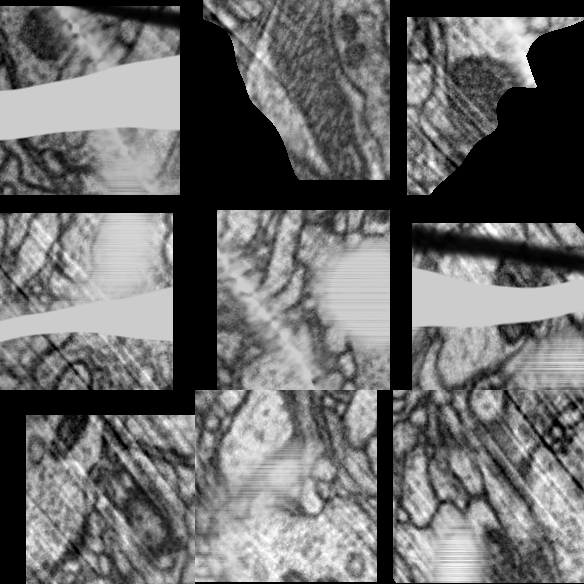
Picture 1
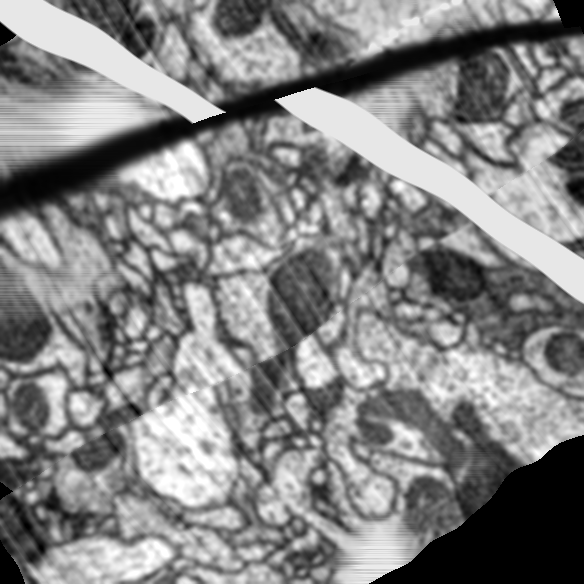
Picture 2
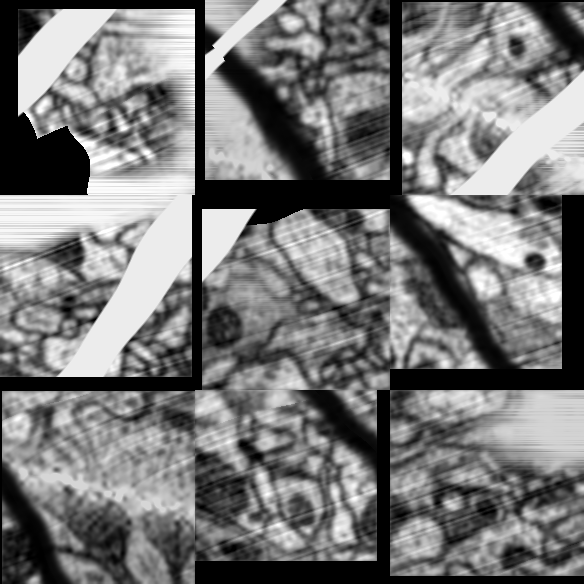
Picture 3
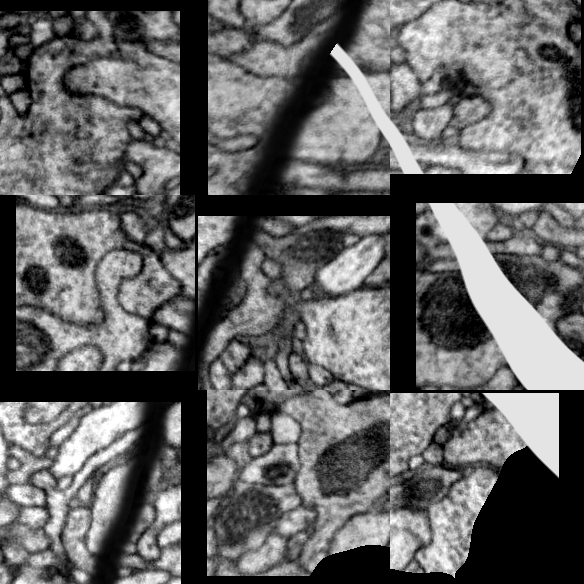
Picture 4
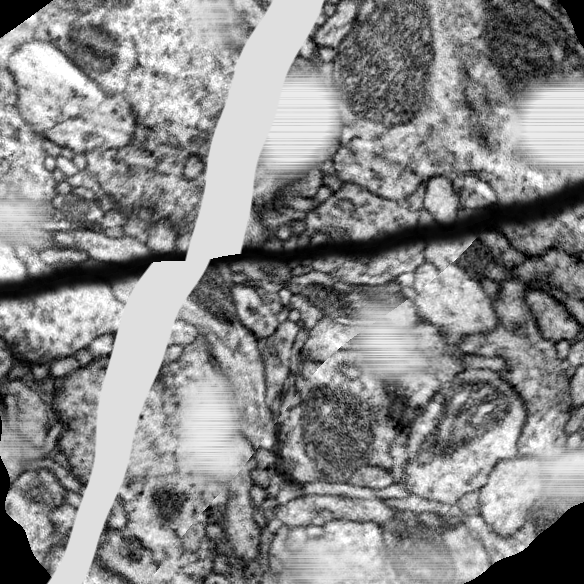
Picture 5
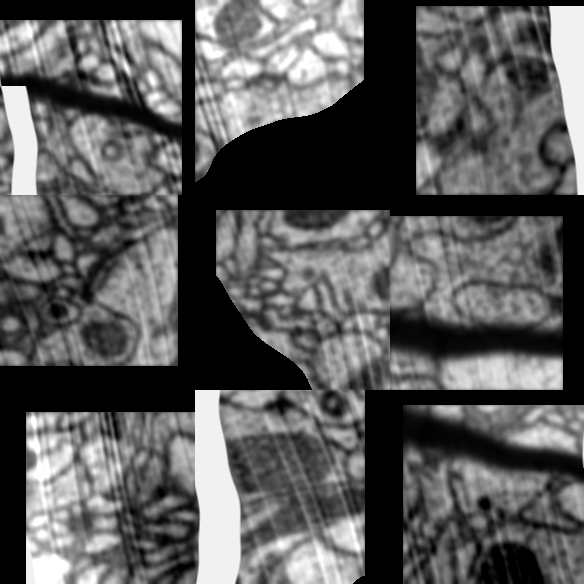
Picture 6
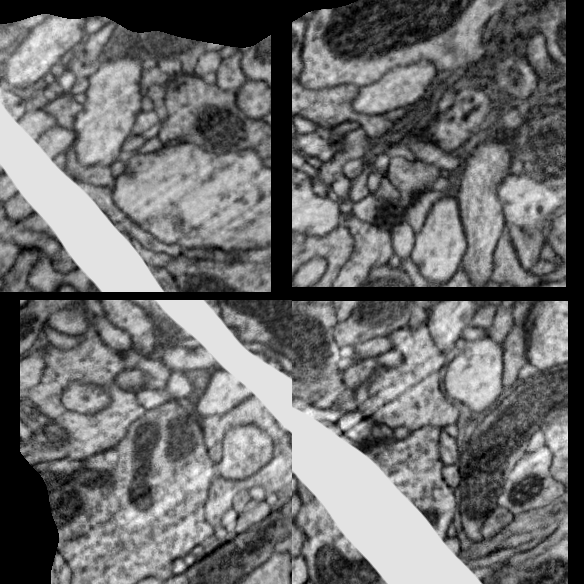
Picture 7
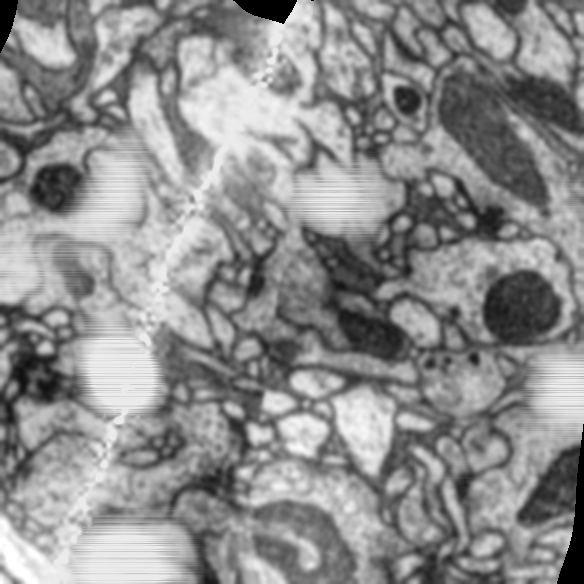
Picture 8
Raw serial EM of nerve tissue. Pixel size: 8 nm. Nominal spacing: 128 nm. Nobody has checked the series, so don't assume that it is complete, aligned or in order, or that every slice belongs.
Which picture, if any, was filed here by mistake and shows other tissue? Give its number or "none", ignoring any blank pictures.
5

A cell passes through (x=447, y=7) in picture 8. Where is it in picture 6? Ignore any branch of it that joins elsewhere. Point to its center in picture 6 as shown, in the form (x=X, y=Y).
(x=208, y=148)

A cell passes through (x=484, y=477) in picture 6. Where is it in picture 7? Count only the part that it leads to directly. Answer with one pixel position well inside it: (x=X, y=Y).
(x=523, y=203)

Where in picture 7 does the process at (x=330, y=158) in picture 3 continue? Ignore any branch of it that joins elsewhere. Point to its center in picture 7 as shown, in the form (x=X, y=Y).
(x=373, y=247)

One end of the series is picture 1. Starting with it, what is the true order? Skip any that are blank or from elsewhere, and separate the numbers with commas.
1, 4, 8, 6, 3, 2, 7

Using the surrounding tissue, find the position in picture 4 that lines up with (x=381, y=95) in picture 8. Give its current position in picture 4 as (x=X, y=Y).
(x=251, y=455)

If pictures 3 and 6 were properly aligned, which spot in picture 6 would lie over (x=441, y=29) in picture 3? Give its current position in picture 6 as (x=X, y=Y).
(x=413, y=505)

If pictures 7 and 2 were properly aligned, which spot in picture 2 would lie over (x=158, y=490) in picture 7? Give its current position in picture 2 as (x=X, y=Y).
(x=441, y=402)

